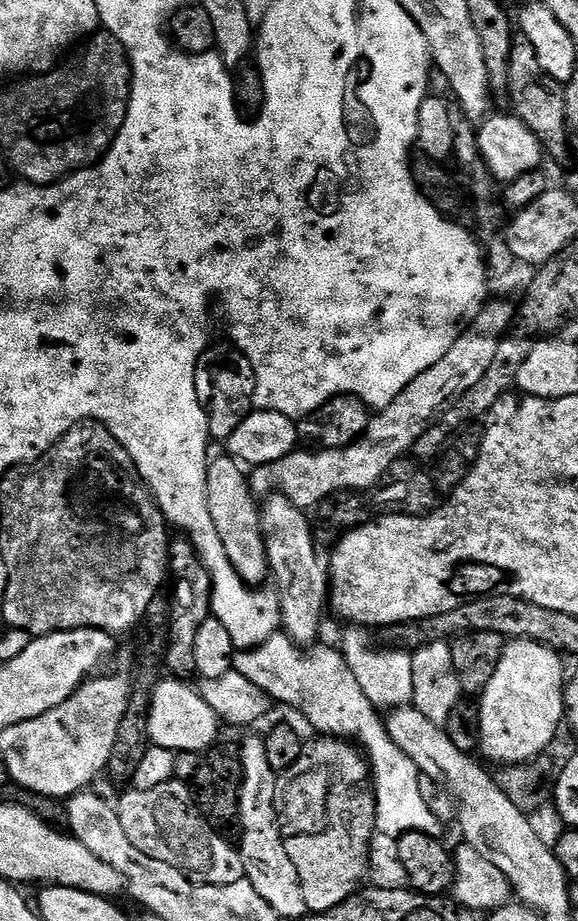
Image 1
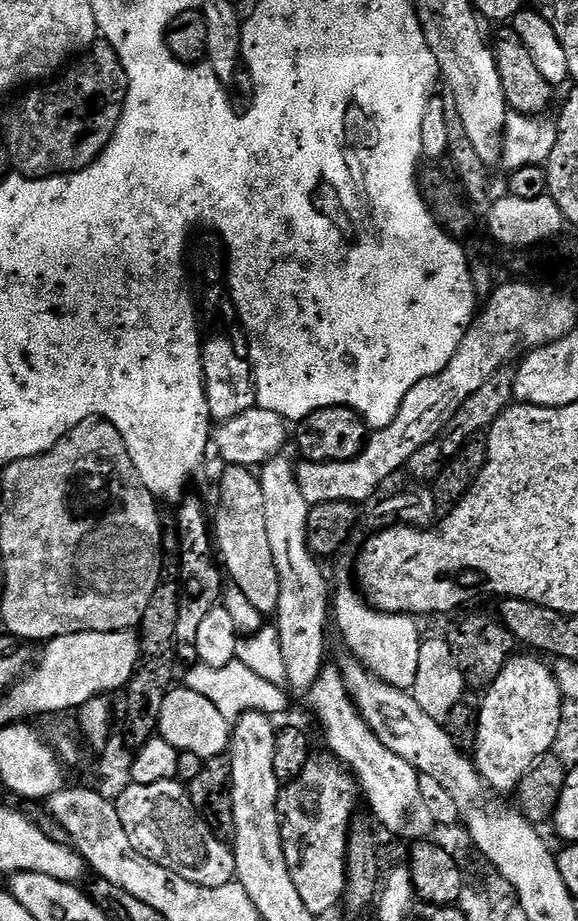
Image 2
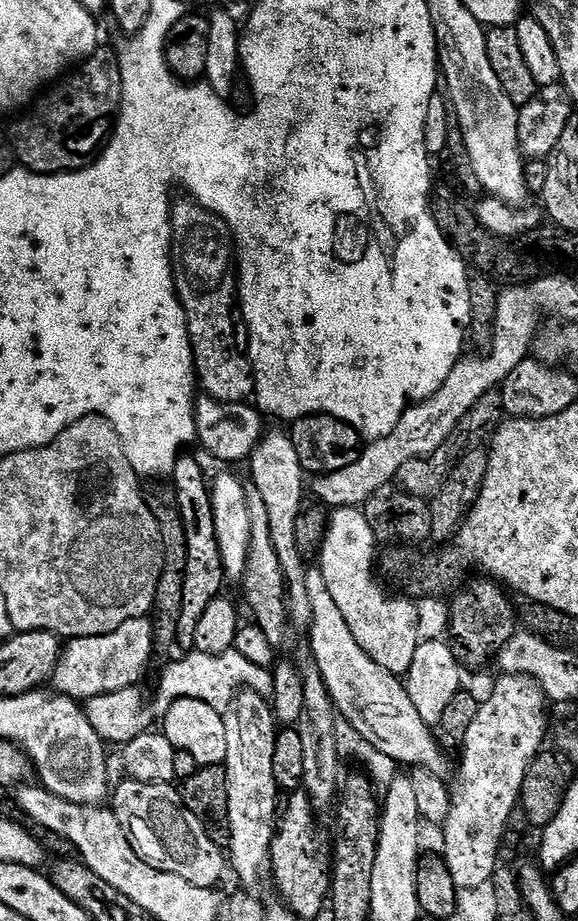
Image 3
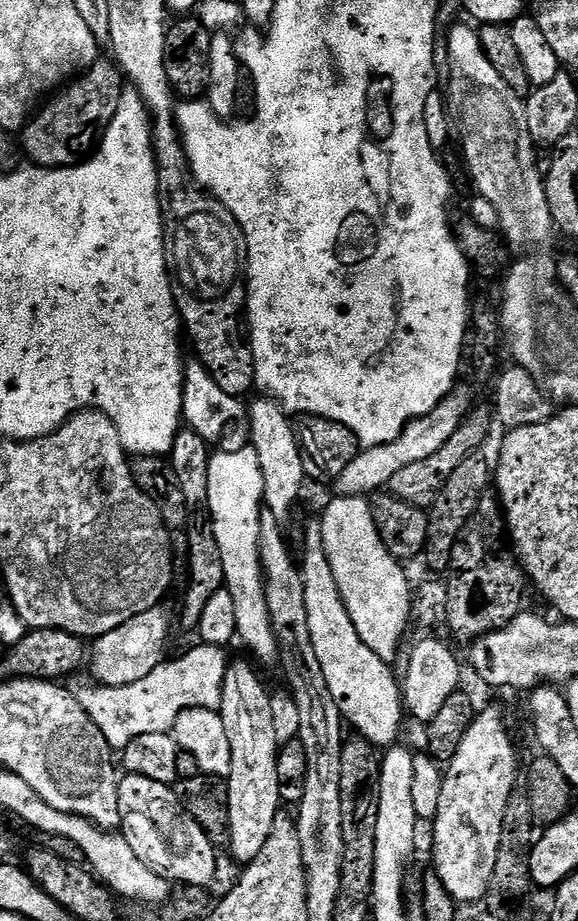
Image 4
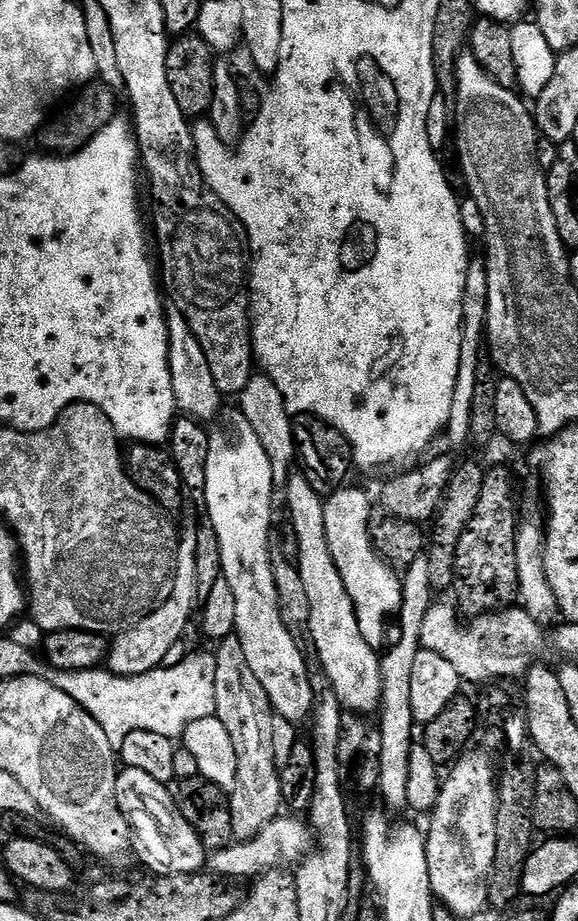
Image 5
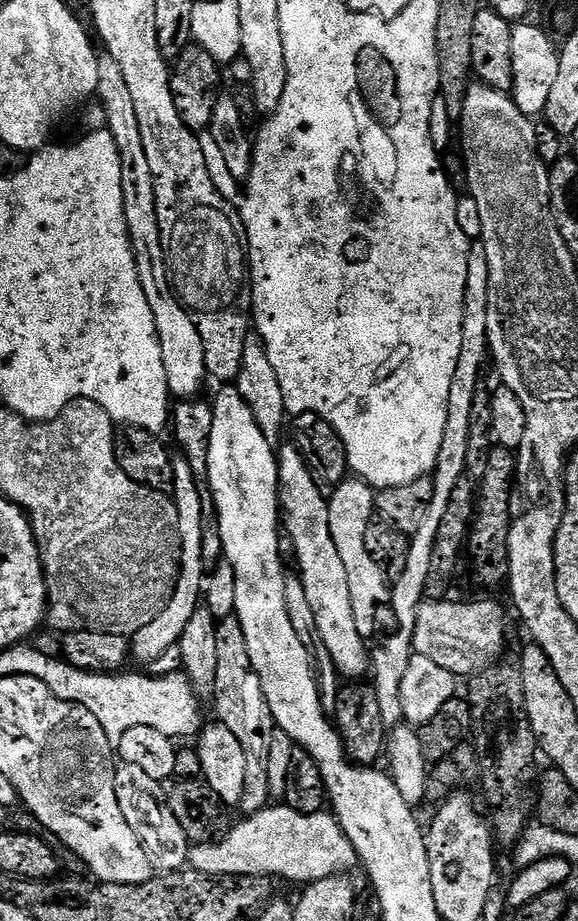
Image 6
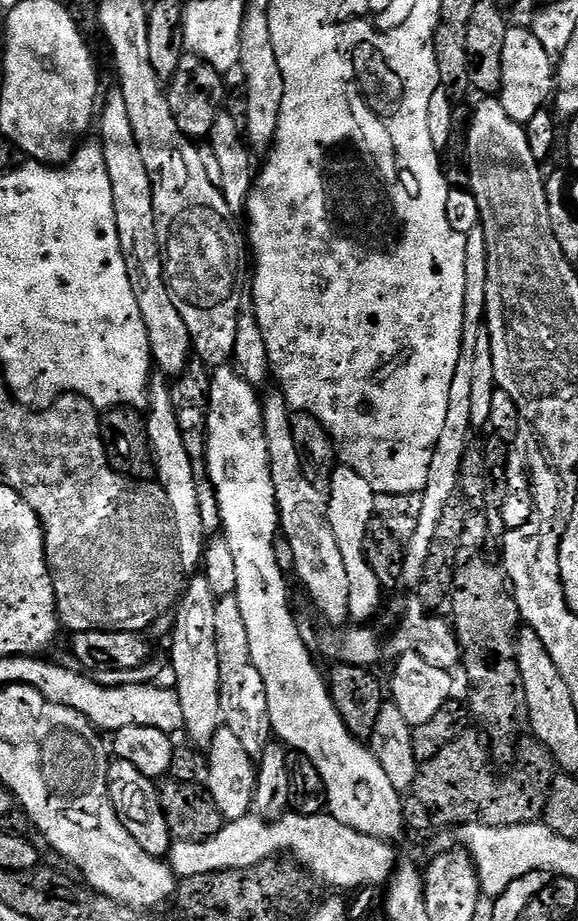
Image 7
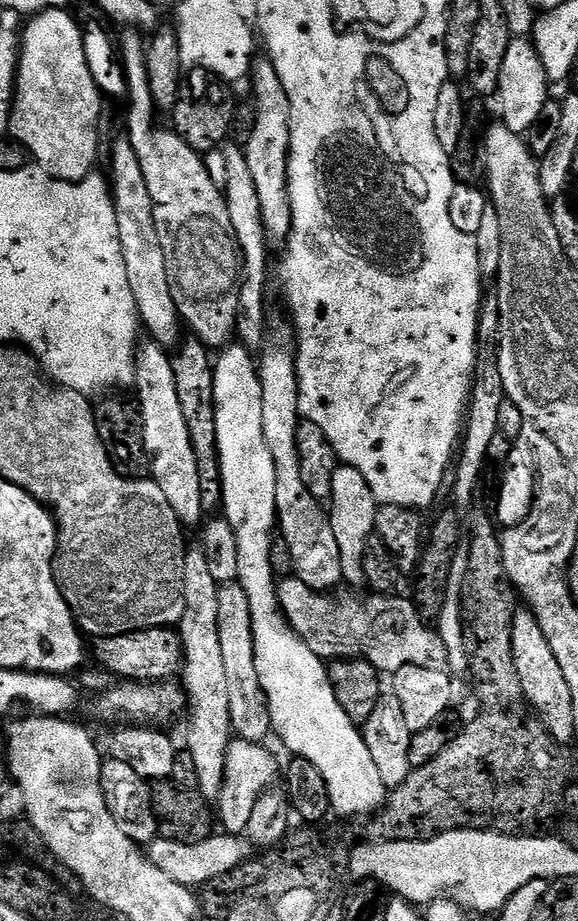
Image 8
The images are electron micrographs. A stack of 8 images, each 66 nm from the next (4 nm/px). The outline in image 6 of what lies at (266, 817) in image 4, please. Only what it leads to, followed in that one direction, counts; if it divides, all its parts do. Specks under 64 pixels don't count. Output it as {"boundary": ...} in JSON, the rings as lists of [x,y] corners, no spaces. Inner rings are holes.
{"boundary":[[[230,615],[225,620],[219,621],[216,626],[216,637],[218,638],[218,670],[216,671],[216,691],[214,693],[214,701],[216,700],[216,712],[218,715],[219,723],[226,726],[226,730],[230,730],[230,734],[234,734],[234,738],[238,738],[238,746],[242,746],[242,754],[246,756],[246,776],[245,782],[242,786],[242,798],[238,805],[239,811],[244,811],[244,814],[251,814],[253,812],[261,812],[262,809],[269,807],[270,797],[272,791],[270,790],[269,779],[266,778],[266,758],[268,757],[268,743],[272,737],[272,729],[274,727],[274,721],[270,714],[270,706],[266,702],[266,694],[262,690],[262,682],[258,682],[258,674],[254,670],[254,666],[250,662],[250,650],[246,650],[246,634],[242,634],[242,626],[236,621],[235,615]]]}

